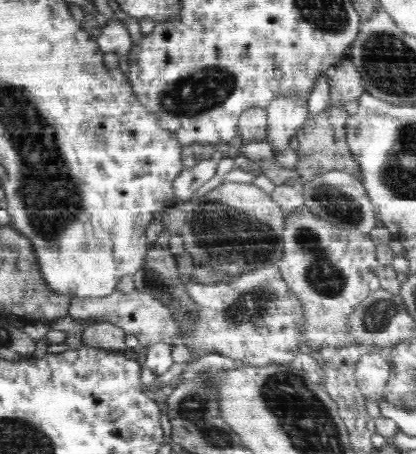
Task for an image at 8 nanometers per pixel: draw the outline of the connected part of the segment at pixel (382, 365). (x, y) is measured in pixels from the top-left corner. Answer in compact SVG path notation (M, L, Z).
M381 353L362 355L355 365L355 379L361 395L372 402L380 403L385 398L385 386L391 377L391 365Z

